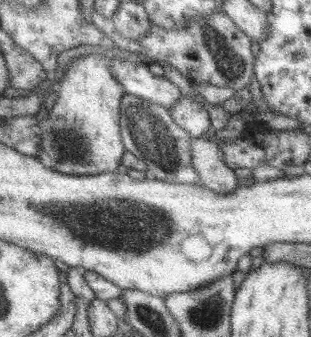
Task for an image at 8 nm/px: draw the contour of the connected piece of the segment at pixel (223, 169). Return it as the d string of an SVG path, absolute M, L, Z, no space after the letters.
M193 139L193 164L201 178L199 185L219 194L231 194L239 187L239 178L225 161L220 142Z

